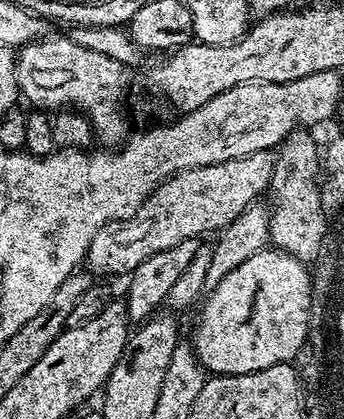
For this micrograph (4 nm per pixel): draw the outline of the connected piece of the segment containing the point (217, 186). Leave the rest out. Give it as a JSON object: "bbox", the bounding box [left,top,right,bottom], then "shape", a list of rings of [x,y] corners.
{"bbox":[86,151,276,275],"shape":[[[269,151],[254,152],[250,156],[238,156],[226,160],[222,164],[210,164],[202,168],[190,168],[189,170],[180,170],[174,177],[167,178],[124,222],[106,222],[90,240],[90,248],[86,255],[86,266],[93,275],[99,274],[124,274],[131,275],[142,260],[150,260],[154,252],[166,252],[174,248],[174,244],[182,244],[182,240],[191,238],[200,238],[213,230],[219,232],[225,226],[229,226],[238,215],[245,210],[247,206],[253,205],[260,193],[267,191],[272,184],[272,173],[276,167],[275,157]]]}

